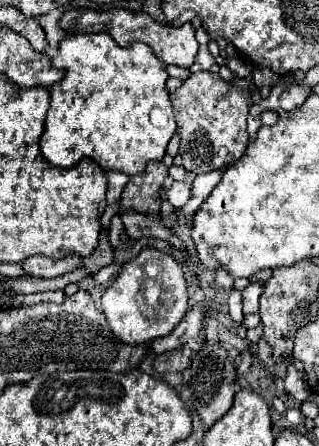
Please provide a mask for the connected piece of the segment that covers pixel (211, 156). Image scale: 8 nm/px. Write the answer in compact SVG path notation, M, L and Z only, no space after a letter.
M195 72L171 94L177 126L181 128L183 168L195 174L211 172L223 164L235 164L247 148L249 100L231 88L215 72Z

